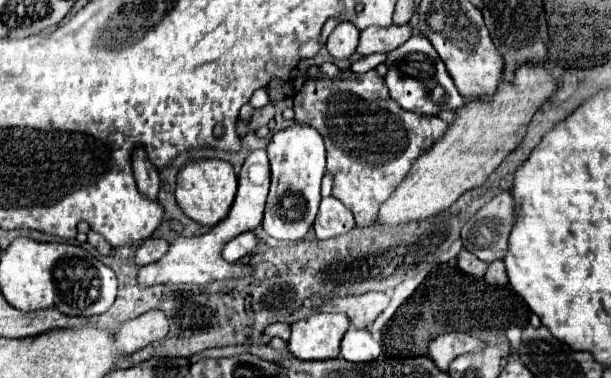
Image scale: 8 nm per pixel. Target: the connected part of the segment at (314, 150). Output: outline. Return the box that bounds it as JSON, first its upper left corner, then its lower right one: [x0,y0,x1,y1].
[262,123,326,241]

